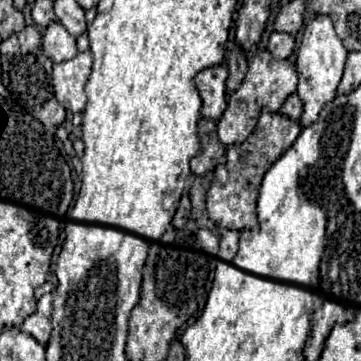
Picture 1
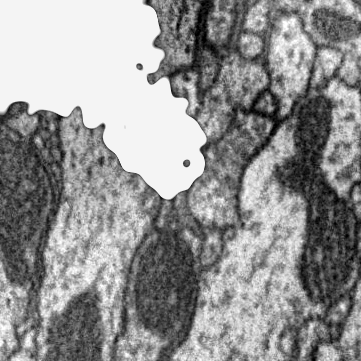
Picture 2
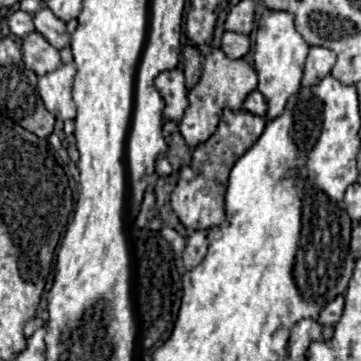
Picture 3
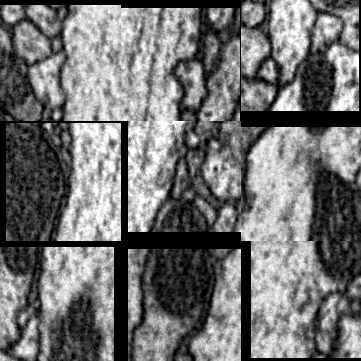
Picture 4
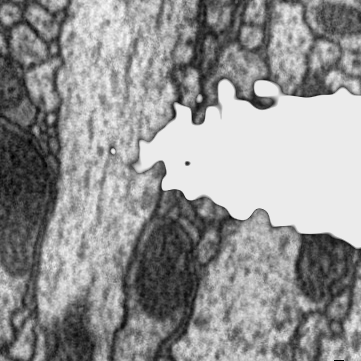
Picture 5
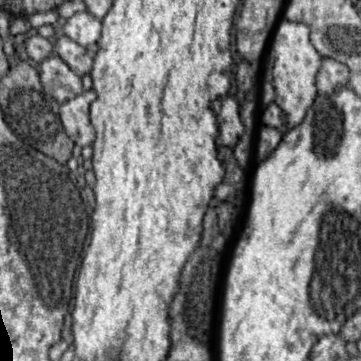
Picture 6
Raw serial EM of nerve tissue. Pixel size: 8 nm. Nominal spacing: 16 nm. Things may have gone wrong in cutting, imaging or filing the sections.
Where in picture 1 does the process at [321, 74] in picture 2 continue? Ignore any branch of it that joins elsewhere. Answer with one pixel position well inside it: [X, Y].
[358, 65]

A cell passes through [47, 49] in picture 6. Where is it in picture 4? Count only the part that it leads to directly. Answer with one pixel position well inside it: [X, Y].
[13, 12]

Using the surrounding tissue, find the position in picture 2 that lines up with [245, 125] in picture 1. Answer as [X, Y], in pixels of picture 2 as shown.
[220, 123]

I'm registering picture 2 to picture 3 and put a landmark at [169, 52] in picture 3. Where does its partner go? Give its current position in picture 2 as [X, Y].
[186, 52]

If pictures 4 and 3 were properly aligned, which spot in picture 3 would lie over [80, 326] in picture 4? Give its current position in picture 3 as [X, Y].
[91, 338]

